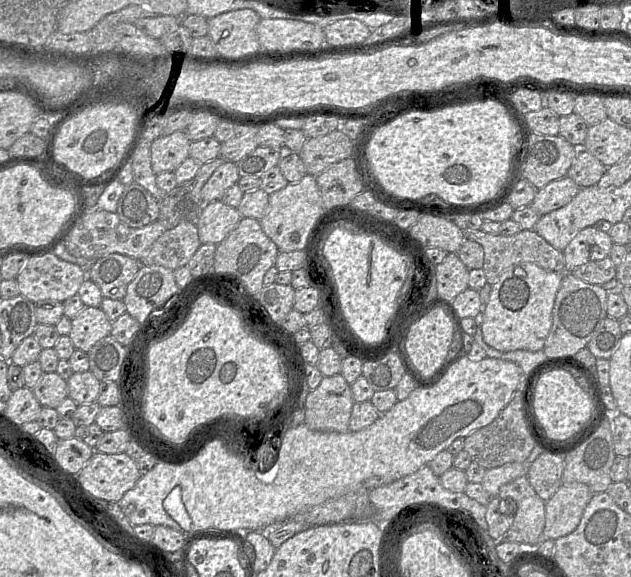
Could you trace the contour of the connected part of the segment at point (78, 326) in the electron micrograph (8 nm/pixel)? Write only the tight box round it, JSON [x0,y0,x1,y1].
[69,306,112,352]

